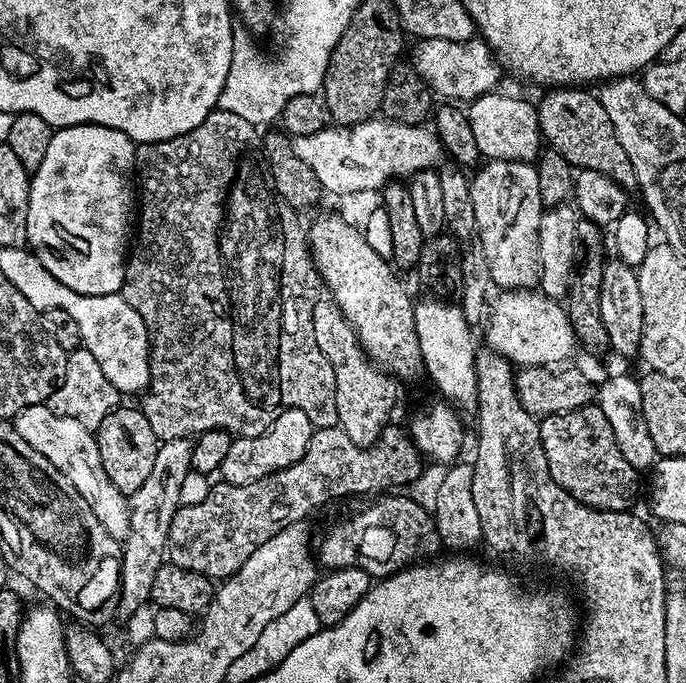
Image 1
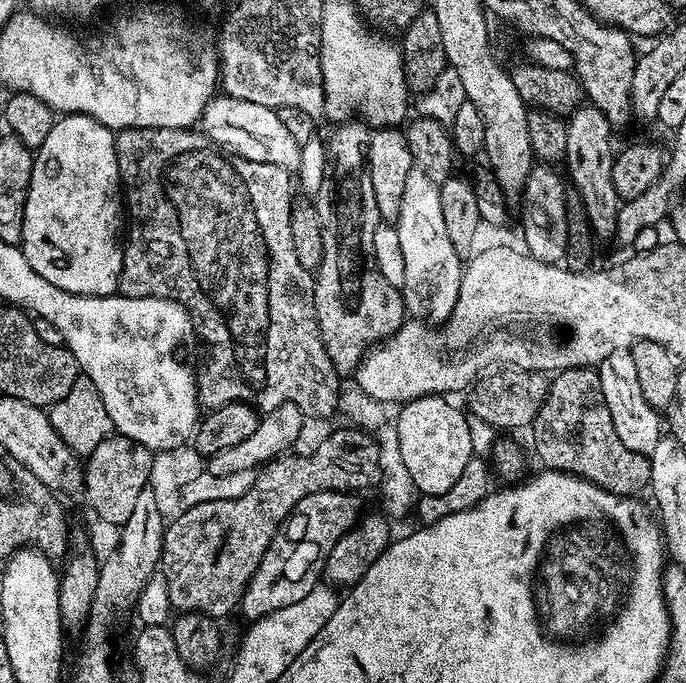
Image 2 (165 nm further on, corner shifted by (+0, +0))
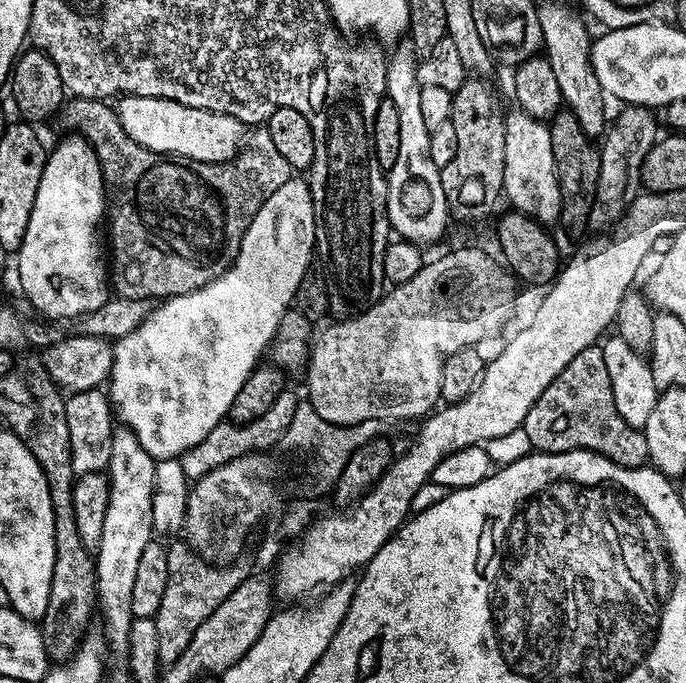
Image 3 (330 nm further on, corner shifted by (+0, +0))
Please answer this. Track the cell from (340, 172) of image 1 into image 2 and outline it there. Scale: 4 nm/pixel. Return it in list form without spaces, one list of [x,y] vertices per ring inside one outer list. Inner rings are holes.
[[[220,94],[209,102],[198,124],[213,144],[233,157],[240,156],[241,161],[273,164],[289,170],[299,169],[301,144],[290,138],[290,133],[286,126],[282,126],[282,118],[278,118],[274,108],[254,105],[252,102]]]

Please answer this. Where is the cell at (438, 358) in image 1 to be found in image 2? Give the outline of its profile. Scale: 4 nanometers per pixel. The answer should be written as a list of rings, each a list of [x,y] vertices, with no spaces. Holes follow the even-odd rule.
[[[412,167],[410,174],[406,177],[406,190],[402,193],[402,206],[398,210],[398,218],[394,221],[405,263],[405,284],[402,287],[404,306],[411,319],[425,322],[443,322],[450,318],[458,300],[462,275],[462,256],[456,252],[454,243],[450,242],[445,223],[442,222],[439,190],[440,184],[430,179],[423,168]]]

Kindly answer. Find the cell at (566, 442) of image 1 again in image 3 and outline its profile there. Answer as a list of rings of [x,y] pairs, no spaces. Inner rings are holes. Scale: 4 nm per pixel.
[[[592,347],[580,348],[558,370],[558,374],[554,374],[550,386],[542,390],[542,398],[538,398],[534,406],[530,406],[523,428],[537,453],[582,452],[586,456],[595,456],[611,468],[619,468],[622,472],[635,472],[643,469],[649,463],[644,433],[630,430],[621,422],[618,414],[614,414],[614,402],[610,394],[610,382],[602,366],[602,354],[599,347]]]

